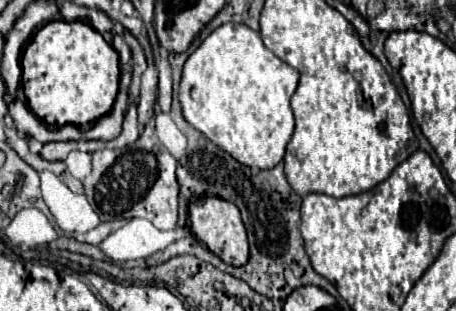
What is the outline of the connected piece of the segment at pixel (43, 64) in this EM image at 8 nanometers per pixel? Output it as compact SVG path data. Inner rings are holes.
M85 22L45 24L25 48L21 66L29 108L49 126L83 126L113 110L119 88L119 54Z

